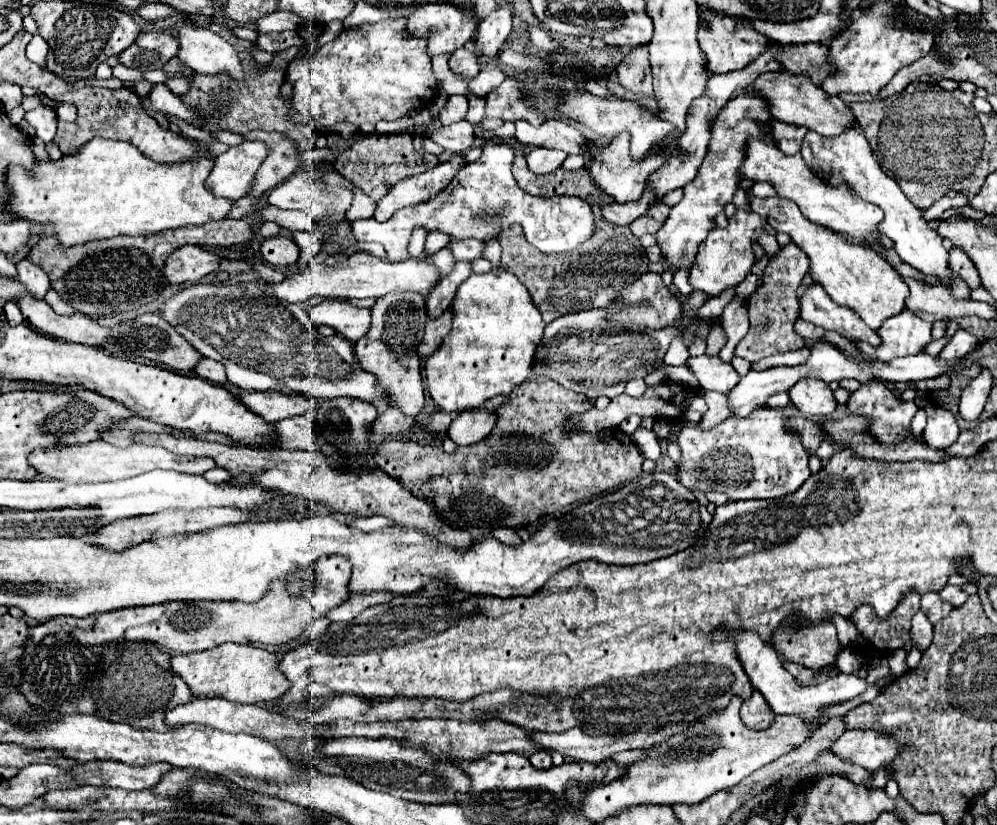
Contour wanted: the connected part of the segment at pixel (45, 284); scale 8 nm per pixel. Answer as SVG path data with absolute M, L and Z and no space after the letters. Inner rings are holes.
M28 259L20 261L16 265L16 269L18 269L18 281L30 291L30 295L38 297L38 299L44 299L46 291L50 289L48 275L44 271L40 271L36 265L32 265Z

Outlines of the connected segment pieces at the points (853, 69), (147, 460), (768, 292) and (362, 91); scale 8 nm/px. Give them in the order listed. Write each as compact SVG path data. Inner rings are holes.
M874 5L864 11L856 21L852 21L852 29L842 33L828 47L828 77L822 81L822 89L828 97L836 97L840 93L876 93L888 85L888 81L896 75L898 69L910 65L932 51L932 37L926 33L908 33L904 29L888 29L886 15L892 13L888 5Z
M92 441L86 445L70 445L70 447L50 447L50 449L34 449L28 455L28 463L46 479L56 479L64 483L102 483L102 481L118 481L142 475L152 469L174 469L180 473L190 475L204 475L208 469L214 469L216 463L208 457L184 457L170 453L160 447L144 447L144 445L130 445L130 447L114 447L106 441Z
M788 243L776 257L770 259L764 271L764 283L748 297L748 315L750 315L750 331L736 345L734 355L746 361L760 361L774 353L796 351L804 347L804 339L792 331L794 321L800 315L798 305L798 287L802 277L808 271L808 257L804 251L796 249L796 245Z
M386 19L340 31L334 41L320 47L310 69L320 75L320 87L314 91L310 113L324 127L340 121L354 125L378 123L382 119L396 121L412 109L420 109L422 97L430 97L430 87L436 81L428 57L428 39L410 35L406 19Z

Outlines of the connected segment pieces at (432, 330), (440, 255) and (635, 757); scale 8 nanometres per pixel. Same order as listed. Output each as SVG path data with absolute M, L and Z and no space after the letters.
M448 309L448 311L444 311L444 315L442 315L440 319L428 321L428 325L426 325L426 335L424 335L422 343L418 345L422 359L430 357L430 355L442 345L444 337L446 337L446 335L450 333L450 329L452 329L452 317L454 317L454 313L452 313L452 309Z
M444 247L444 249L442 249L442 251L438 251L434 257L430 257L430 263L438 265L438 269L440 269L440 273L442 273L442 275L448 275L448 273L454 269L456 259L454 259L452 251L450 251L448 247Z
M624 751L624 753L616 753L614 761L620 761L620 763L626 763L626 765L632 765L632 763L640 761L644 755L646 755L646 751Z

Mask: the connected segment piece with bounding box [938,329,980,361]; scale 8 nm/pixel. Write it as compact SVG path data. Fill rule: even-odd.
M960 329L960 331L956 331L956 335L946 343L946 347L940 351L938 357L944 359L944 361L960 359L960 357L972 353L972 351L978 347L978 343L980 343L978 337L974 337L974 335L970 335L970 333L966 333L966 331Z

